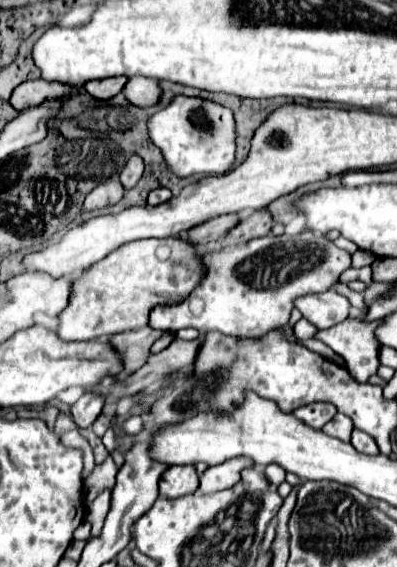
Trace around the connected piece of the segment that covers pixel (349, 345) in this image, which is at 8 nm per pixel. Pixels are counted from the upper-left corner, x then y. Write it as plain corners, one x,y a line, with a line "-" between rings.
348,319
330,329
318,331
318,339
346,361
348,373
358,383
366,383
380,365
378,361
380,343
374,337
376,325
378,321
364,323
362,319
356,321

